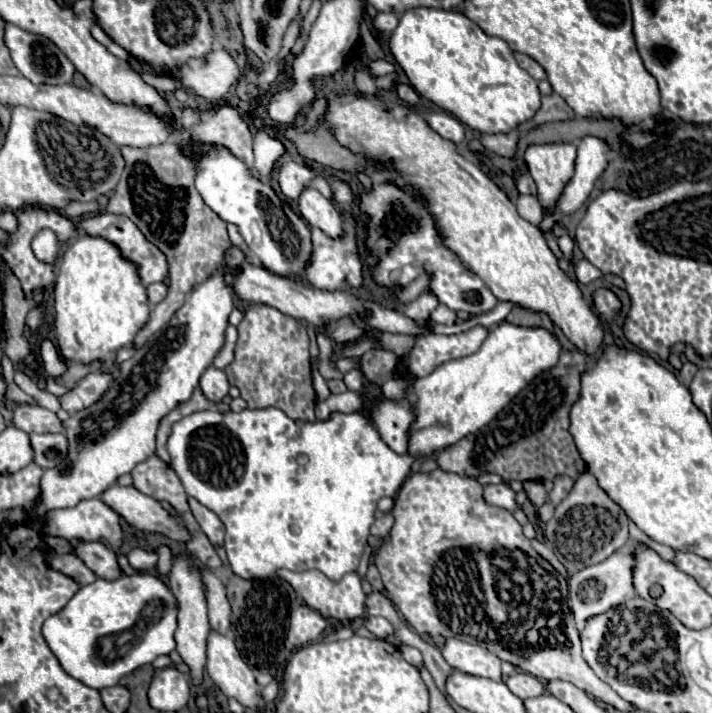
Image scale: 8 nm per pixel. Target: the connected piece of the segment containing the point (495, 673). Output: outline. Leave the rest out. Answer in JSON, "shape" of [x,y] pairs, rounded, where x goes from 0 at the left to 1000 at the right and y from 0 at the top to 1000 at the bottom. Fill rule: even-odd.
{"shape":[[[631,895],[625,900],[625,906],[619,909],[619,917],[633,937],[639,937],[650,945],[676,948],[676,951],[687,951],[695,957],[706,954],[704,951],[704,926],[684,909],[656,903],[642,895]]]}

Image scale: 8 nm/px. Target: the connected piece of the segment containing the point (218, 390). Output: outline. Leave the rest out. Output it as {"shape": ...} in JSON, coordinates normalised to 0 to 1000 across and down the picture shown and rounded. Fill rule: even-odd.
{"shape":[[[294,513],[285,522],[285,527],[279,533],[279,541],[282,541],[288,558],[294,558],[299,567],[308,567],[322,550],[322,536],[319,536],[316,522],[302,516],[302,513]]]}

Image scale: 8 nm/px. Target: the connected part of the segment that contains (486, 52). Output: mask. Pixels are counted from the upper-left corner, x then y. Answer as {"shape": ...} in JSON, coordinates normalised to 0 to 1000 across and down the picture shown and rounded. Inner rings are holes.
{"shape":[[[574,14],[563,22],[546,65],[583,129],[645,165],[662,182],[715,188],[760,151],[754,112],[726,90],[715,65],[704,53],[684,50],[647,17]]]}

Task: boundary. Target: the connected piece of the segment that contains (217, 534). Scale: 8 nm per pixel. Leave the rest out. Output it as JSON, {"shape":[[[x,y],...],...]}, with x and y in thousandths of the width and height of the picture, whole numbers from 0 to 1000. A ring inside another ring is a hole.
{"shape":[[[265,698],[265,712],[277,729],[277,735],[282,738],[282,743],[288,746],[288,752],[296,757],[296,763],[313,763],[313,752],[316,752],[316,738],[308,729],[308,724],[302,718],[296,718],[294,712],[288,712],[282,704],[277,704],[274,698]]]}

